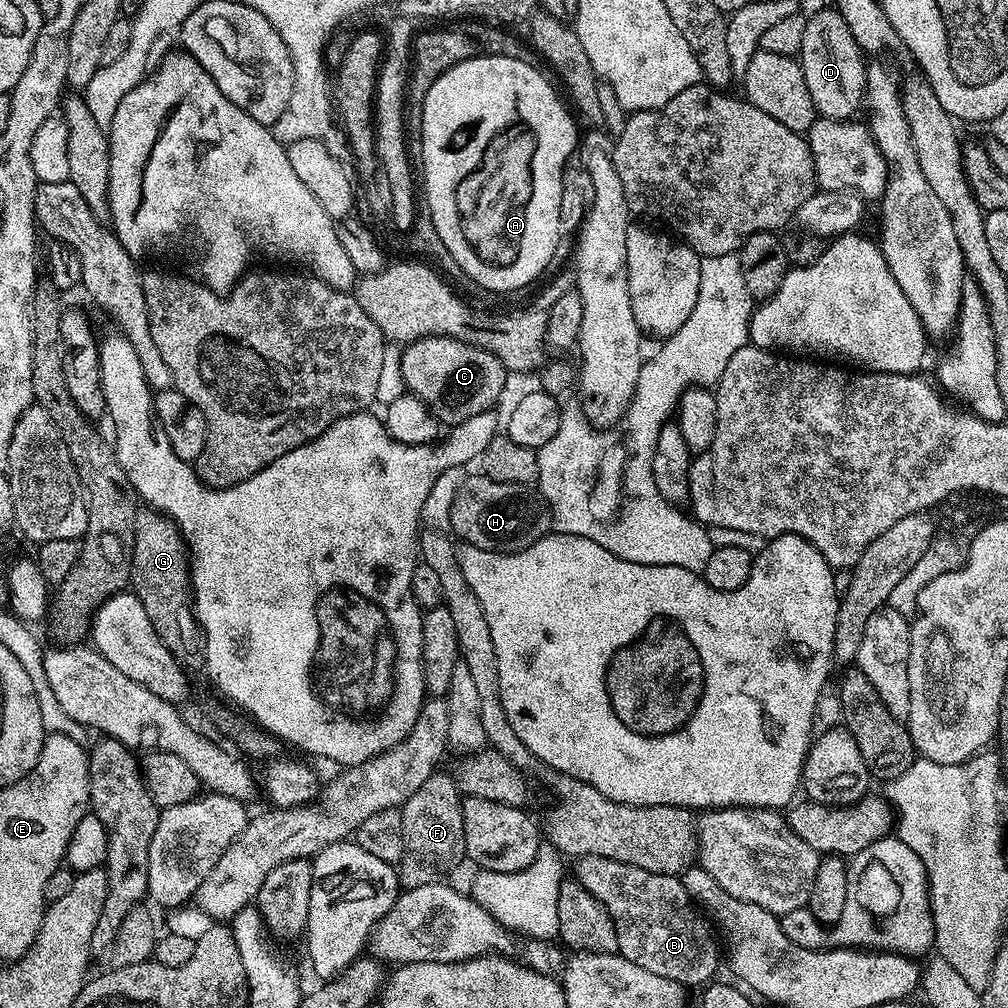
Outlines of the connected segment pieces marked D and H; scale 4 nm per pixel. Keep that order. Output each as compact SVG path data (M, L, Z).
M828 6L828 8L822 9L821 12L816 12L813 14L813 16L809 15L807 17L806 31L802 34L802 46L800 47L800 51L798 53L798 59L800 62L800 69L802 70L802 74L806 78L806 90L810 90L810 98L814 102L817 113L819 113L823 119L850 120L857 115L855 112L858 111L859 108L861 111L862 105L866 100L866 56L862 49L860 49L858 46L858 42L854 42L854 34L850 34L850 26L846 26L846 22L842 18L842 14L836 11L835 7Z
M483 474L469 475L461 482L450 509L450 532L453 537L464 539L465 545L493 552L521 552L535 540L553 531L552 511L543 499L528 500L521 506L516 499L522 492L521 485L499 484Z

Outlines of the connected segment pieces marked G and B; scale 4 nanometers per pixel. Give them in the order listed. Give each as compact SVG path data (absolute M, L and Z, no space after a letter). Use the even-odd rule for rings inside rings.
M140 510L136 513L130 588L142 602L142 606L158 634L158 638L168 647L170 654L174 654L176 659L185 666L191 665L191 660L199 661L202 656L202 633L192 603L190 553L184 535L180 532L179 523L168 516L163 516L161 512Z
M600 855L583 856L577 864L575 879L602 902L614 922L620 956L688 988L701 987L715 977L720 955L715 933L709 921L695 912L677 875L662 875Z

